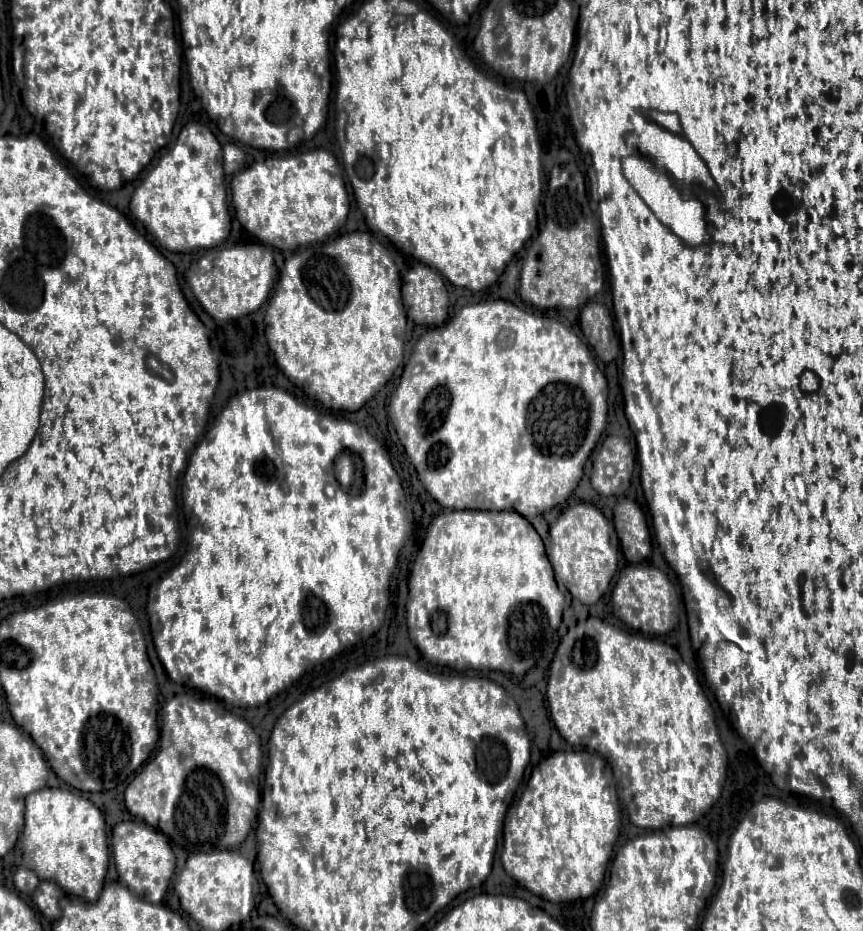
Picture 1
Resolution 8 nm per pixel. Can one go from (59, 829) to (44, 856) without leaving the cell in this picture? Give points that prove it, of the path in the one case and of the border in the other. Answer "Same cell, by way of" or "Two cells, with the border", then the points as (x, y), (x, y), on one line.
Same cell, by way of (51, 843)

